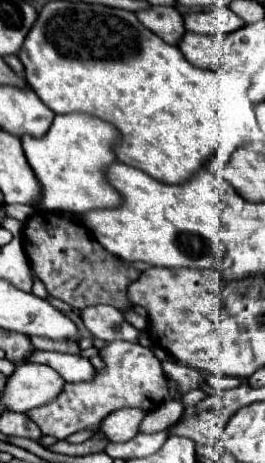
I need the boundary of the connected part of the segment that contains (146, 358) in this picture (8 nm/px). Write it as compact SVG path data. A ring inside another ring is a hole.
M110 342L106 348L102 348L100 356L106 362L108 372L98 372L98 378L94 378L94 382L66 384L58 400L28 412L30 418L34 418L34 422L40 426L42 434L68 438L70 434L84 428L98 430L102 418L106 418L110 412L116 412L120 408L142 408L146 412L152 412L166 400L168 382L162 374L160 360L156 360L150 348L132 342Z

